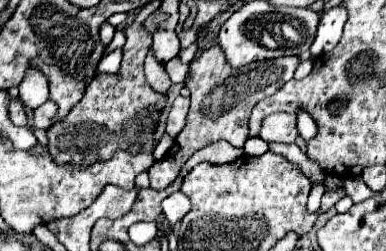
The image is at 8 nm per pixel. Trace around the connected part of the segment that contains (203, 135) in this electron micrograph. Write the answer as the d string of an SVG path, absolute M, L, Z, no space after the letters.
M216 48L204 50L198 58L190 62L192 76L186 82L186 88L190 90L190 110L186 118L186 126L176 136L174 146L166 152L162 160L158 160L154 166L150 166L150 188L162 190L170 186L184 162L200 148L226 140L236 148L242 148L248 136L248 116L256 102L260 102L266 96L272 96L284 82L292 80L294 72L298 68L296 56L284 56L276 60L264 60L264 62L252 62L248 66L228 66L224 52Z

